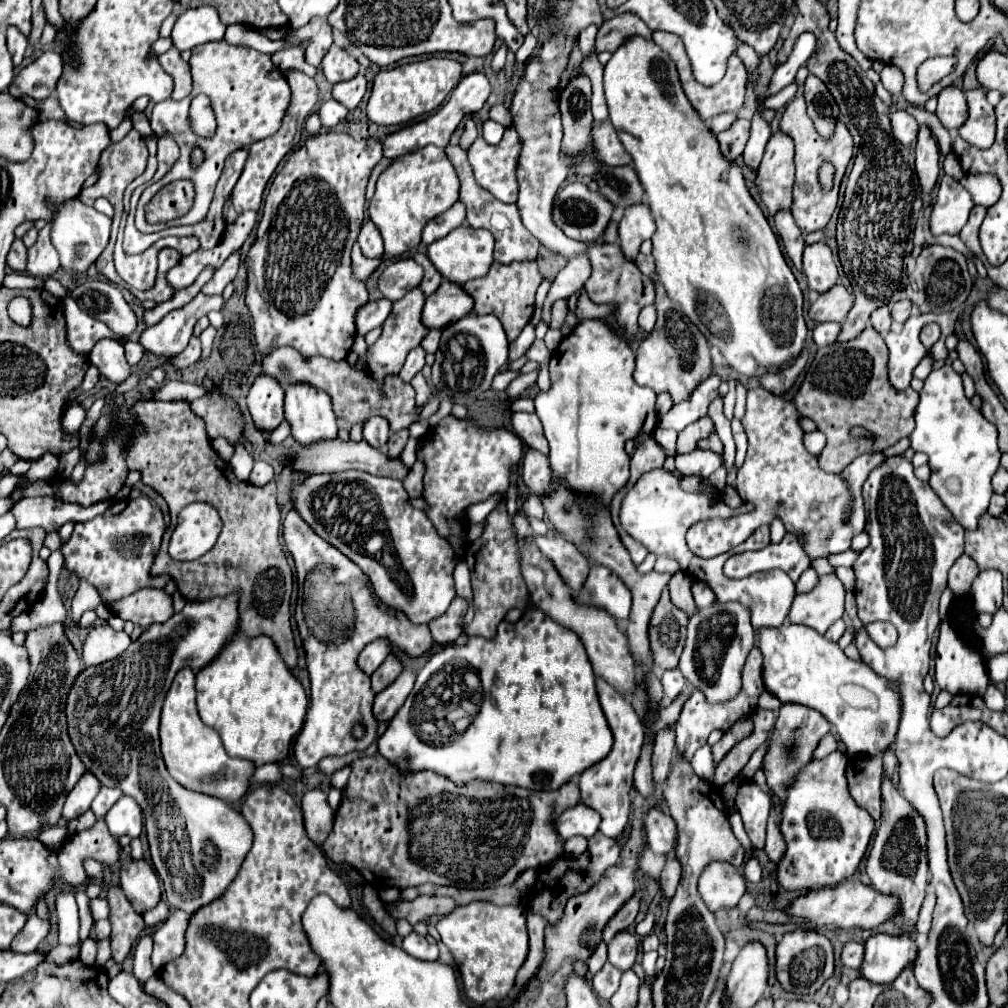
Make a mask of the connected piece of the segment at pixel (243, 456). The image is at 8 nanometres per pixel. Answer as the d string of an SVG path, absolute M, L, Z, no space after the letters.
M240 436L238 444L236 444L236 452L230 458L230 466L232 466L232 470L234 470L234 474L236 474L238 480L248 482L248 476L250 476L252 466L254 466L254 458L244 448L244 436Z

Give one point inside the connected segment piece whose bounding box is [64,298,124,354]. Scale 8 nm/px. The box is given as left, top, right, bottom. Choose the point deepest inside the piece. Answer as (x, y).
(83, 331)

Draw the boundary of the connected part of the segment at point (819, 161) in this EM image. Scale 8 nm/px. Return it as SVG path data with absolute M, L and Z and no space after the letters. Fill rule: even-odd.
M796 96L792 102L788 102L784 114L782 114L782 122L780 122L780 130L784 130L786 134L790 134L794 138L796 144L796 154L794 154L794 164L796 164L796 182L792 188L792 196L794 196L794 204L790 206L790 212L794 216L794 222L798 224L798 228L804 234L810 234L814 230L822 230L832 212L838 206L838 188L840 188L840 180L844 176L844 170L852 158L852 150L854 150L854 142L852 136L848 132L848 128L838 120L834 134L830 138L822 138L816 128L814 122L810 120L810 116L806 114L806 100L802 96ZM824 162L830 162L834 166L834 186L830 190L824 190L820 186L818 180L818 170Z

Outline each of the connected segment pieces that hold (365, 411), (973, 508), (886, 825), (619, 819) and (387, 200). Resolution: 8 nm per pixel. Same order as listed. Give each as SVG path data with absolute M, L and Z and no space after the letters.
M290 346L278 348L272 354L268 354L262 362L262 368L264 374L276 378L284 388L290 384L310 384L314 388L324 390L332 398L334 414L352 426L364 424L372 416L382 416L388 420L390 430L398 432L402 428L408 428L420 416L414 402L414 388L404 380L400 380L400 376L386 376L386 380L378 384L378 380L374 380L368 370L352 368L346 360L334 362L324 356L304 358L300 352L296 352Z
M944 364L940 370L932 370L926 378L914 420L916 428L910 434L910 441L907 437L902 438L882 453L886 456L902 454L912 442L914 452L928 454L932 470L928 480L930 488L938 494L938 498L964 530L978 528L978 520L982 514L986 514L994 494L990 480L1000 466L1000 450L996 442L998 432L994 424L990 424L964 396L962 380L950 364Z
M890 780L882 784L882 818L866 862L866 872L872 880L874 890L898 898L898 916L902 916L908 924L916 924L928 886L926 828L922 816L906 802L906 798L892 786Z
M600 678L596 680L596 688L598 688L600 704L606 714L608 726L614 734L614 746L602 762L598 762L592 768L582 772L582 776L580 776L580 802L592 806L602 816L600 832L610 838L616 838L628 822L632 772L634 772L634 766L636 766L636 760L638 760L638 754L640 754L640 748L644 742L644 730L642 730L642 722L638 718L638 714L634 712L634 706L626 698L618 696L618 692Z
M426 146L414 154L404 154L404 156L394 158L390 162L390 166L380 174L380 178L376 182L376 192L374 192L370 206L368 206L370 220L382 232L384 250L386 250L384 258L398 256L398 252L406 252L406 250L418 246L422 228L428 224L428 220L446 212L456 200L458 200L458 176L454 172L452 162L446 158L444 150L440 150L438 146Z

